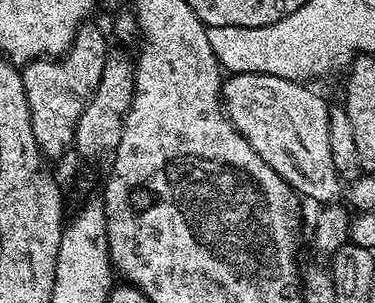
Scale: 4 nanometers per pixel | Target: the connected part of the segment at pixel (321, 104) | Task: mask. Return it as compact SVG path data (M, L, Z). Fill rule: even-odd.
M257 71L229 74L222 83L224 110L238 133L250 141L254 153L285 179L297 196L313 199L319 205L332 205L339 200L336 198L342 180L338 169L334 169L330 150L330 103L308 87L294 79L260 75Z

